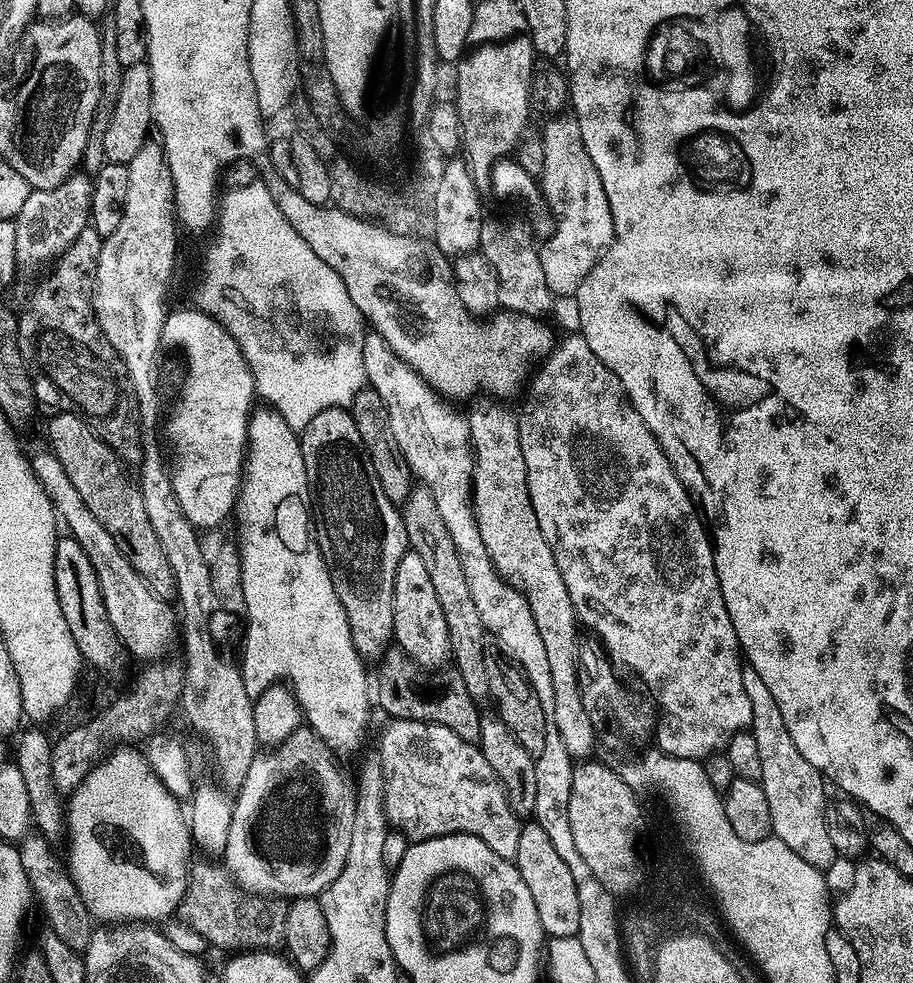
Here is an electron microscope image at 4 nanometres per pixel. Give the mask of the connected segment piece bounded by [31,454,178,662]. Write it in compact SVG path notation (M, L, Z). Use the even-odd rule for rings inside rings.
M51 454L45 456L31 457L32 470L39 478L40 484L46 490L46 494L52 500L52 506L56 510L56 515L62 521L67 531L86 550L86 558L90 558L90 566L94 566L94 574L98 574L98 586L102 590L102 598L106 602L106 614L110 614L110 626L118 634L118 638L123 642L127 655L137 656L143 662L160 662L172 647L178 644L178 612L169 601L158 598L150 586L126 562L122 550L118 550L118 545L114 543L114 538L110 538L110 533L106 531L106 526L90 514L90 509L86 507L86 502L82 502L82 497L78 490L74 490L74 482L66 478L66 470L62 470L62 462Z

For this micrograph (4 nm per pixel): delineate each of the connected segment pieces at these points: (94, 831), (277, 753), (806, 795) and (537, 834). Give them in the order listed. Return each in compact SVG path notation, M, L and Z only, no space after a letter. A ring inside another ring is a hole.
M120 746L117 752L109 751L99 762L93 764L86 774L84 780L70 793L66 800L66 832L72 835L72 845L68 848L66 867L71 873L72 881L80 894L82 902L88 908L92 918L97 921L113 920L111 923L116 926L125 922L156 922L152 920L164 920L175 913L176 907L182 902L184 892L188 888L188 870L190 859L188 855L194 852L192 842L192 830L189 817L180 809L181 801L170 794L170 790L160 780L158 774L148 764L148 757L143 751L140 752L136 746Z
M307 726L294 729L275 750L266 750L257 753L254 762L250 764L242 787L235 795L229 837L226 842L226 850L222 857L224 867L242 892L247 895L270 896L273 898L295 898L297 896L319 897L324 888L330 886L330 882L334 882L334 878L338 878L338 874L342 874L342 866L346 866L346 854L350 854L350 834L354 831L356 789L353 787L353 777L343 776L343 774L340 773L339 766L332 764L332 755L334 755L333 749L325 744L321 736L317 736L316 733ZM295 780L304 780L304 784L308 788L314 787L316 780L321 780L322 783L329 784L330 787L336 788L336 792L280 792L280 787L282 787L283 784L292 784Z
M745 667L742 674L742 686L746 686L746 698L750 698L752 707L751 734L758 744L758 753L762 762L760 780L764 786L766 802L770 806L770 822L772 835L777 836L798 858L810 862L810 866L828 870L838 854L830 842L830 834L826 830L826 799L824 787L826 781L820 772L802 754L798 754L798 746L794 746L794 738L790 738L790 730L786 730L786 722L782 722L782 710L778 710L778 702L774 702L766 682L753 668Z
M534 822L520 825L518 834L518 854L515 861L518 874L522 874L522 882L534 897L534 907L538 909L538 922L542 922L542 930L548 938L570 938L579 936L578 930L578 886L574 886L574 874L570 874L570 866L560 857L557 848L550 843L546 830Z

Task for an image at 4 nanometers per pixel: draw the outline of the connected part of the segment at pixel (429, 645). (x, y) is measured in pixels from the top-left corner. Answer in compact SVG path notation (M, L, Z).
M411 550L404 553L402 562L398 562L398 570L394 574L394 626L392 635L401 652L410 657L414 663L425 670L436 670L450 656L450 634L446 626L446 617L442 615L442 606L438 602L438 594L434 594L434 586L430 582L430 574L422 563L422 557Z

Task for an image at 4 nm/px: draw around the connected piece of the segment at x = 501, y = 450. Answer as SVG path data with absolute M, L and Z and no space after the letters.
M488 402L485 408L476 408L472 413L467 413L468 433L472 439L472 451L474 453L474 463L472 466L472 512L476 515L476 525L479 526L482 540L488 553L492 558L493 564L500 569L505 577L514 578L521 592L528 599L530 610L534 614L534 622L538 626L538 634L542 634L542 642L546 645L546 659L550 661L550 679L554 682L554 726L558 726L558 734L562 737L562 746L566 746L566 754L572 756L573 761L584 762L589 759L588 756L598 745L598 730L590 722L590 714L586 714L586 706L582 706L582 694L580 693L580 683L578 682L578 643L576 644L576 628L578 629L578 617L576 611L572 608L570 594L566 594L566 582L562 582L562 574L558 574L558 566L554 562L554 554L542 534L542 526L538 526L538 514L534 514L534 506L530 502L530 490L528 489L528 479L526 478L526 458L522 458L522 442L520 441L520 426L515 415L512 416L504 408L499 408L499 403Z

